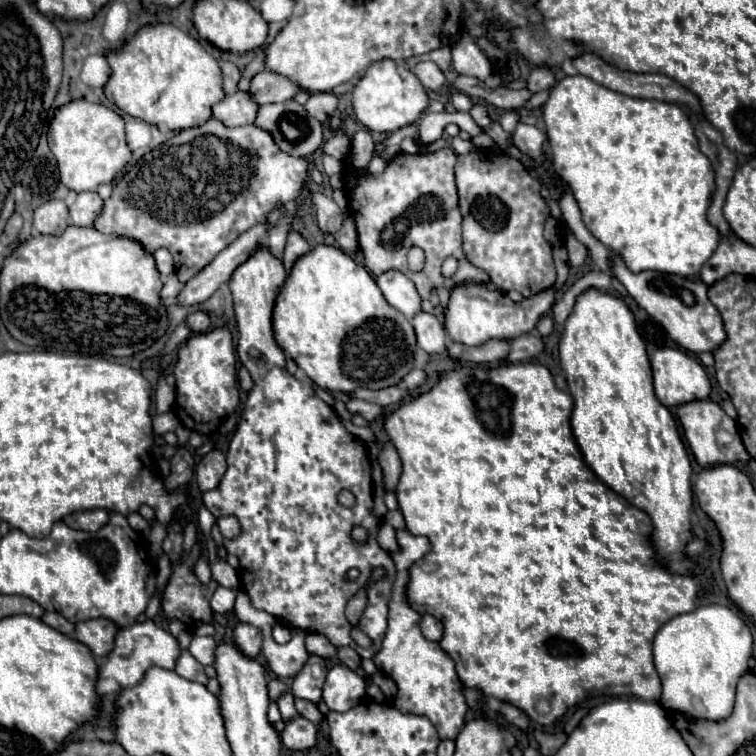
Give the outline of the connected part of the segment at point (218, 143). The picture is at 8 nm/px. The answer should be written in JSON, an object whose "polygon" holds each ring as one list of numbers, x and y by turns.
{"polygon":[[210,119,200,127,176,133,164,145,146,153,128,173,114,185,114,193,104,201,102,217,94,227,104,235,120,235,138,241,146,251,166,247,176,261,176,275,182,283,202,271,222,249,226,249,238,235,268,219,270,211,294,201,302,191,306,179,306,157,284,153,274,137,256,127,226,127,218,119]]}

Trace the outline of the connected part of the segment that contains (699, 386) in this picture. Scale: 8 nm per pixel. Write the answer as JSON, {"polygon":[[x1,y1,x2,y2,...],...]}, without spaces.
{"polygon":[[658,349,652,357,652,371,654,371,654,391,656,397,660,399,662,405,666,407,678,407,696,399,708,399,710,397,710,379,704,371,704,367,696,361,696,357,692,357,690,353,682,351,682,349]]}

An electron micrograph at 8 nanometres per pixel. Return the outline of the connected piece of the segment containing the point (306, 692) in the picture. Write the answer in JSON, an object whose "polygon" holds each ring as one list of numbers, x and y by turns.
{"polygon":[[310,655,304,669,294,677,292,695,318,703,322,699,322,685,326,681,326,663,318,655]]}

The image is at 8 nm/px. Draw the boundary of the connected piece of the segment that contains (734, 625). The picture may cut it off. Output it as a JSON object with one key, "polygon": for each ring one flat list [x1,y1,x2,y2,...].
{"polygon":[[700,605,696,611,676,615,670,619,654,639,654,663,662,679,660,703,668,711,678,711,686,719,708,719,722,721,734,709,736,685,742,675,748,673,748,659,752,655,752,633,748,625,724,605]]}

